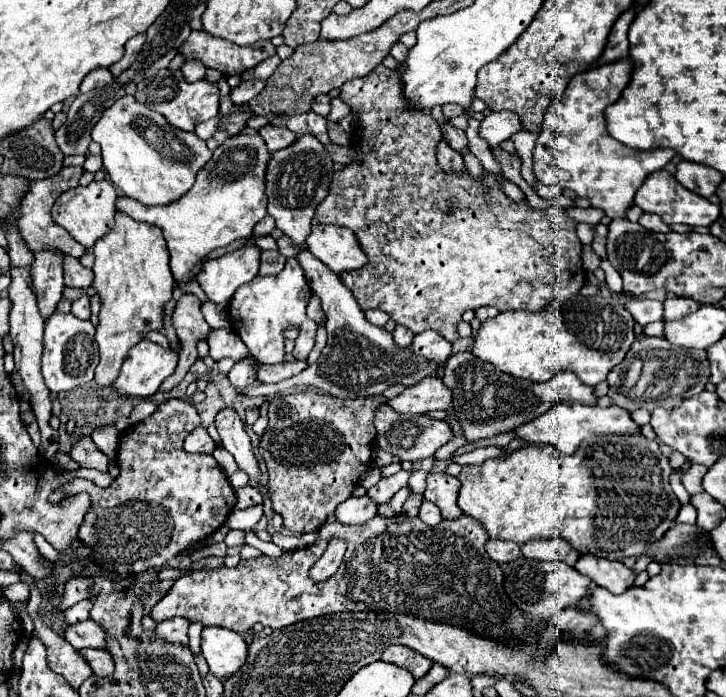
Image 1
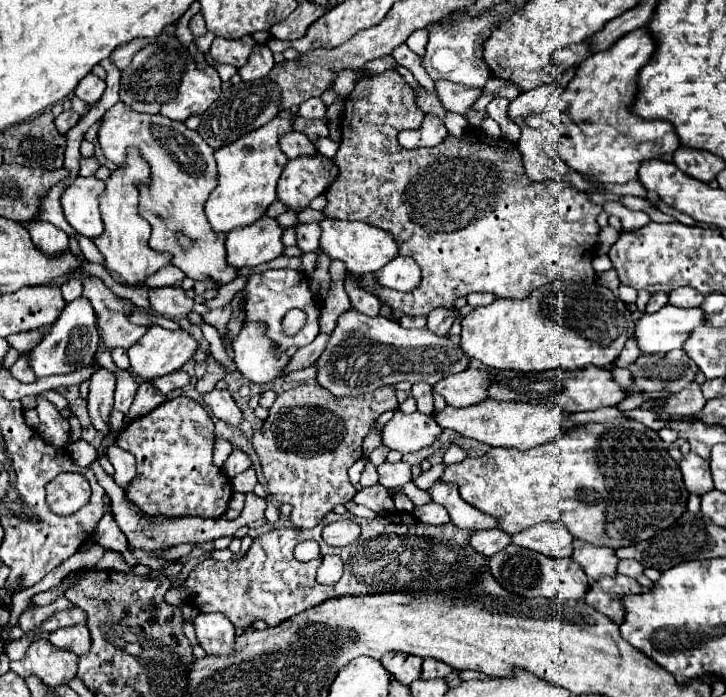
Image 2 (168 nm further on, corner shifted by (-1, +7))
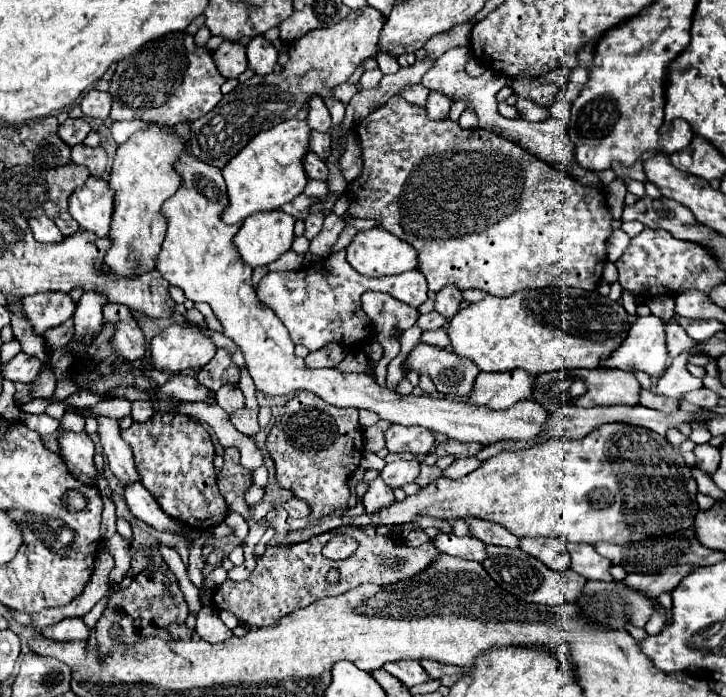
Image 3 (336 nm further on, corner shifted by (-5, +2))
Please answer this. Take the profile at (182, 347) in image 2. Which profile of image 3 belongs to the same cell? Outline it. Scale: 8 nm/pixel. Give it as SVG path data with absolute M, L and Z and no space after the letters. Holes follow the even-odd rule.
M175 323L151 341L151 367L167 375L205 367L217 347L201 325Z

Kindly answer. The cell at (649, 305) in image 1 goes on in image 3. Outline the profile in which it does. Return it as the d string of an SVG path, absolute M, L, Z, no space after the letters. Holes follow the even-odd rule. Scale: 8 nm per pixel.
M661 295L661 297L655 297L655 299L647 299L647 305L649 305L653 315L657 315L657 317L661 317L665 321L675 315L675 311L673 311L675 299L671 295Z

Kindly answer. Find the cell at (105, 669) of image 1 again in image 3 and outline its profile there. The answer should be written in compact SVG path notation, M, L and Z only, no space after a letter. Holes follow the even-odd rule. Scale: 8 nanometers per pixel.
M79 617L61 619L59 623L55 623L51 627L43 627L41 633L49 639L55 639L55 641L77 641L77 639L89 637L89 629L83 623L83 619L79 619Z

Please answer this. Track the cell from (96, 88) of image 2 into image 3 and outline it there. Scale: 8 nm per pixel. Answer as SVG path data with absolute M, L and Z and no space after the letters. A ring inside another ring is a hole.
M87 91L81 99L81 111L87 117L97 117L101 121L111 121L109 111L111 111L111 95L109 93L101 93L101 91Z

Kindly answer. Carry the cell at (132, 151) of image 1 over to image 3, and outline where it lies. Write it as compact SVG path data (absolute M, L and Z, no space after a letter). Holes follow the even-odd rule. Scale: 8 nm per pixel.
M185 151L179 157L177 169L183 177L183 183L179 187L179 191L167 199L167 203L163 205L163 215L167 219L167 235L161 247L161 253L157 257L157 269L161 271L163 279L169 285L175 285L179 289L183 289L185 297L193 303L207 303L211 305L213 313L217 315L217 319L221 321L225 335L235 341L239 345L239 349L245 355L245 363L247 369L257 385L259 391L267 393L267 395L291 395L297 391L313 391L317 397L321 397L325 403L335 405L335 407L355 407L355 409L369 409L375 411L379 415L379 419L389 421L389 423L399 423L399 425L419 425L425 427L429 431L437 431L443 433L451 439L469 443L495 443L501 439L535 439L547 419L547 411L535 403L535 401L519 401L509 409L489 409L489 407L475 407L463 401L451 401L451 399L441 399L441 397L415 397L415 395L407 395L407 397L399 397L395 391L391 391L389 387L381 387L377 383L377 379L373 375L367 373L341 373L337 369L309 369L305 367L305 361L301 357L295 357L293 349L293 341L287 333L287 329L283 327L283 323L275 317L275 313L271 313L271 309L267 305L263 305L257 299L257 293L251 285L251 267L247 267L243 263L243 259L239 257L239 253L235 251L233 245L233 237L239 231L239 225L225 225L221 221L221 213L227 209L227 189L225 189L225 179L221 175L219 169L195 159L189 151Z

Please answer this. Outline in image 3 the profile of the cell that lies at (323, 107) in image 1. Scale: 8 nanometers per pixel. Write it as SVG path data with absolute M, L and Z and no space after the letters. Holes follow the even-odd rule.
M313 97L309 101L309 117L307 117L307 123L309 123L311 129L321 131L321 133L329 133L329 129L331 129L331 115L329 115L325 103L319 97Z

